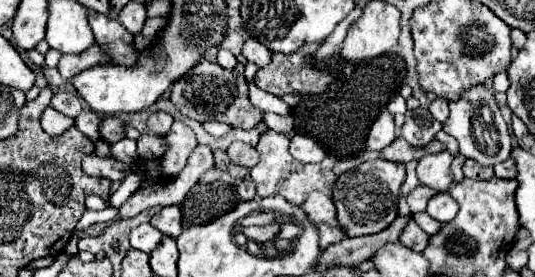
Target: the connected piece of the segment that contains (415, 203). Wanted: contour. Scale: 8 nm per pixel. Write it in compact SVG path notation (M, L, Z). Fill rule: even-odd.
M417 186L413 192L409 192L407 196L407 202L409 202L409 208L411 208L411 214L417 214L417 212L423 212L427 208L427 202L431 196L435 196L437 192L427 188L427 186Z

